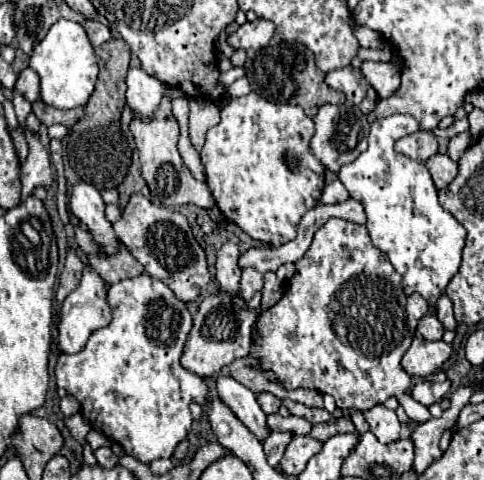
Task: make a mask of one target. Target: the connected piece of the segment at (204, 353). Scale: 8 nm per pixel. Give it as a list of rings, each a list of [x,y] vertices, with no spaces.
[[[218,291],[204,297],[194,317],[194,327],[188,335],[188,341],[182,353],[182,365],[196,375],[214,377],[220,373],[222,367],[230,365],[240,357],[246,357],[252,345],[252,325],[258,315],[260,315],[260,307],[250,309],[246,299],[240,293],[230,295],[230,293]]]

